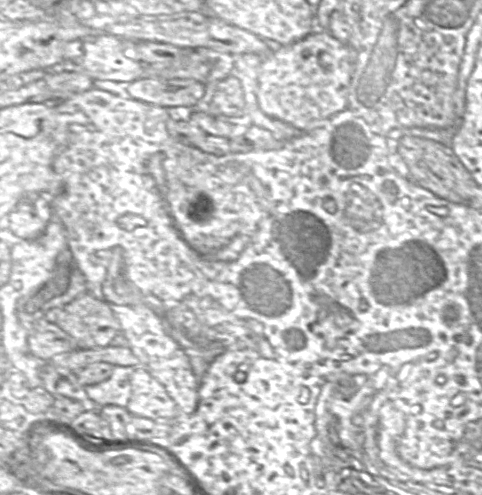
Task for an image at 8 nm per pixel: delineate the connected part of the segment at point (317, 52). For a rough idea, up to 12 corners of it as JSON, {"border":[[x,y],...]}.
{"border":[[328,30],[263,59],[259,107],[304,131],[348,108],[347,43]]}

